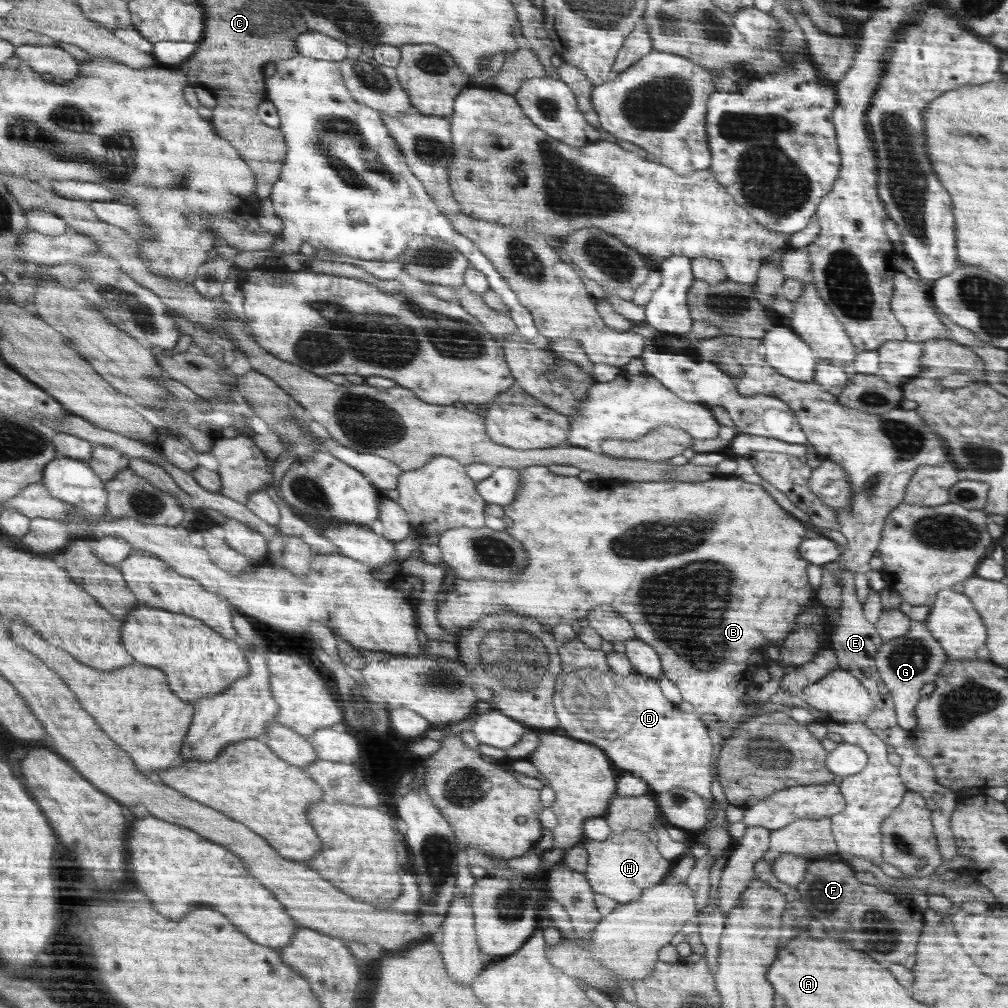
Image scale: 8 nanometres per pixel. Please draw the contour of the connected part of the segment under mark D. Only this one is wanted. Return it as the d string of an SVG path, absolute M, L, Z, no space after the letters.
M577 636L559 645L562 668L555 680L554 708L559 727L566 736L599 746L614 761L622 772L630 771L643 778L656 793L672 791L680 786L703 798L708 810L714 800L710 796L710 756L712 740L706 726L692 714L682 714L676 704L668 702L655 678L646 678L639 672L622 676L611 671L607 655L603 650L592 649Z

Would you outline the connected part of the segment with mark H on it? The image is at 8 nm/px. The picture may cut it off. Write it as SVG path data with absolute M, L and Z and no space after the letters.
M642 832L612 834L604 841L587 839L584 850L588 853L588 866L584 876L590 887L598 894L613 898L618 905L642 898L644 891L663 883L666 872L670 870L667 857Z

